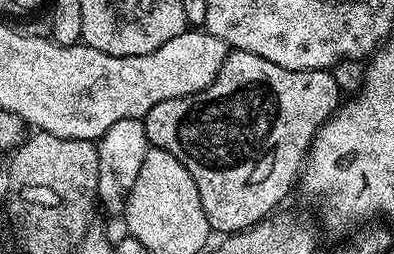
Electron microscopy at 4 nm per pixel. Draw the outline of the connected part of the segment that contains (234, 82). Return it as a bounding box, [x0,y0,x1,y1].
[142,49,342,233]

